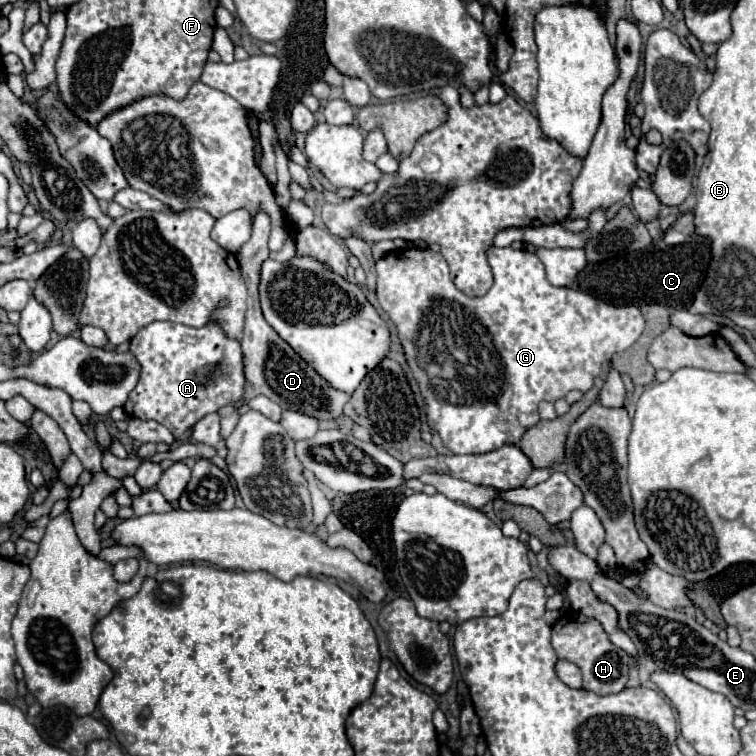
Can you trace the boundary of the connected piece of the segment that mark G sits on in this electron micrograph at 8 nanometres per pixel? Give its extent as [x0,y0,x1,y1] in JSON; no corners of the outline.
[377,247,645,455]

